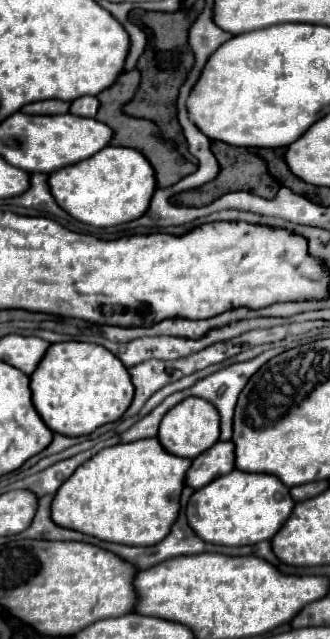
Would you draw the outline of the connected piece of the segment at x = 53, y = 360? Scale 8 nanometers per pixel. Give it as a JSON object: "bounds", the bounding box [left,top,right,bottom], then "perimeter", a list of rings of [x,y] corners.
{"bounds":[31,344,135,436],"perimeter":[[[51,344],[31,376],[33,404],[43,422],[63,436],[85,436],[95,428],[119,420],[131,406],[135,388],[127,366],[99,344]]]}

